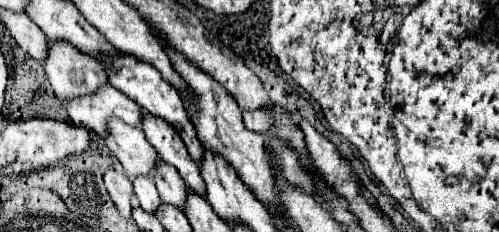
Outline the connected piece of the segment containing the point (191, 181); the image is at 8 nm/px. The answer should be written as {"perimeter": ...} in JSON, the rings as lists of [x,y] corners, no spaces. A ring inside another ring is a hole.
{"perimeter":[[[145,113],[143,117],[143,131],[149,143],[157,149],[159,157],[179,171],[187,187],[197,195],[205,197],[205,185],[199,173],[199,165],[191,161],[179,133],[175,133],[175,129],[167,121],[159,117],[151,117],[151,113]]]}

